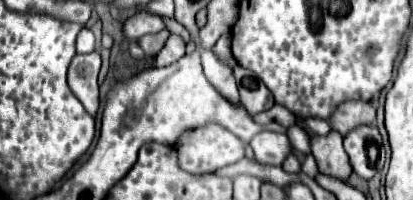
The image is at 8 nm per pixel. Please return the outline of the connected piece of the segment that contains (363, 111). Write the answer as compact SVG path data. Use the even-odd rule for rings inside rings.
M344 101L336 107L336 111L328 119L330 127L342 135L346 135L350 127L354 129L356 125L374 121L376 121L376 111L366 101Z

